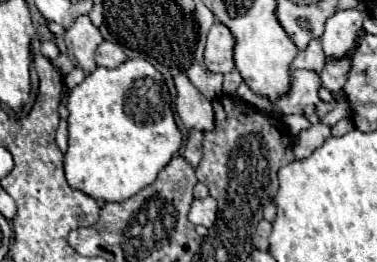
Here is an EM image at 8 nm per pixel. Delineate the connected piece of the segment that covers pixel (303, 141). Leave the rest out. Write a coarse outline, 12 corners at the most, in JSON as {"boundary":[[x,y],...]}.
{"boundary":[[313,123],[299,131],[295,159],[309,157],[331,137],[327,125]]}

